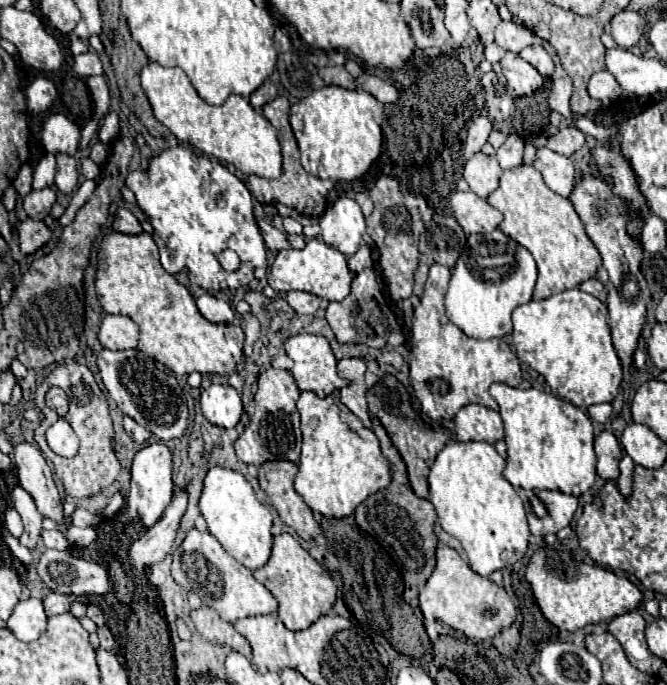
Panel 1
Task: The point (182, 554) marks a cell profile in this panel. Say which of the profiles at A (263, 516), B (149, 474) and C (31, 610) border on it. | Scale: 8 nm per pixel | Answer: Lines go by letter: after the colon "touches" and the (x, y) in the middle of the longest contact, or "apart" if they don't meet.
A: touches (228, 552)
B: apart
C: apart

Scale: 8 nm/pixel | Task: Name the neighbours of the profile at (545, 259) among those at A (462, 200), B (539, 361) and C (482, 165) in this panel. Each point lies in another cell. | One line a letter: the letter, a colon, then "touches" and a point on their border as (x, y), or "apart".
A: touches (497, 210)
B: touches (560, 292)
C: touches (498, 184)

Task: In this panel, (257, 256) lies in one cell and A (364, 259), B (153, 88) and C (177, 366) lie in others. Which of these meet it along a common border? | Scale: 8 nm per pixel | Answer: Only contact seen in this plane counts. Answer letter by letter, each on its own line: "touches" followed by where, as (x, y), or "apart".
A: apart
B: touches (205, 154)
C: touches (159, 257)

